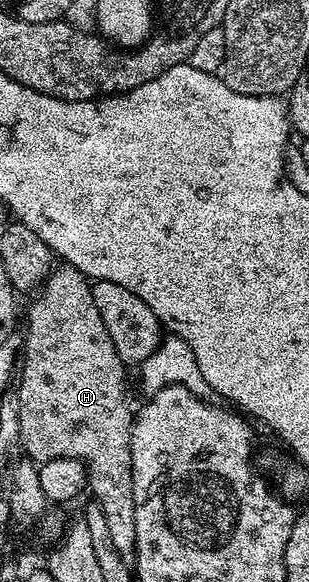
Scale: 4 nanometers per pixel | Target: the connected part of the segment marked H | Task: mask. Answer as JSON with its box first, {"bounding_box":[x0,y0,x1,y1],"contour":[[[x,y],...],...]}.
{"bounding_box":[17,263,137,562],"contour":[[[61,263],[50,272],[45,284],[36,290],[33,302],[29,305],[29,322],[23,332],[23,360],[21,362],[21,379],[17,382],[17,406],[19,407],[19,435],[20,448],[24,456],[34,463],[50,461],[56,457],[74,457],[85,465],[88,492],[93,492],[92,500],[103,511],[103,519],[107,519],[107,528],[111,535],[111,543],[119,551],[119,555],[126,562],[132,562],[137,552],[135,543],[135,479],[133,478],[133,464],[131,463],[131,435],[133,434],[134,410],[129,410],[129,397],[125,394],[126,362],[115,351],[115,343],[111,343],[111,335],[107,335],[107,327],[103,327],[103,319],[99,319],[99,307],[95,307],[90,278],[70,265]]]}

